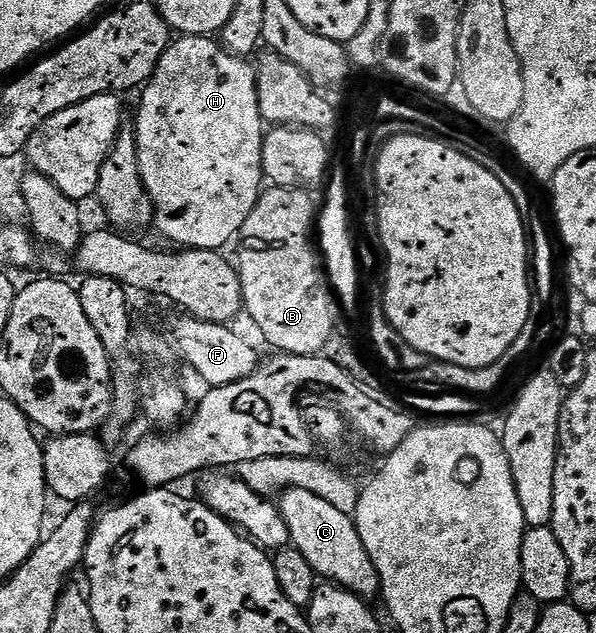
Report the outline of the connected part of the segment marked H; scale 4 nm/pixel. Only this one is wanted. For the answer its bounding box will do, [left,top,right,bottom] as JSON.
[135,36,263,251]

